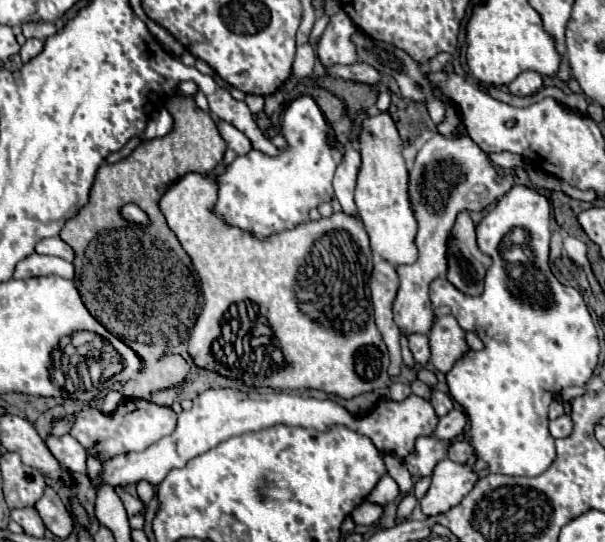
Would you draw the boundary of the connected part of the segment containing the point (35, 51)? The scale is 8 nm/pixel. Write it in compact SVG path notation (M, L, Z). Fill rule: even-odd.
M32 38L28 39L20 49L20 57L23 64L26 64L30 58L37 56L43 49L44 43L41 40ZM36 46L36 48L34 48Z

